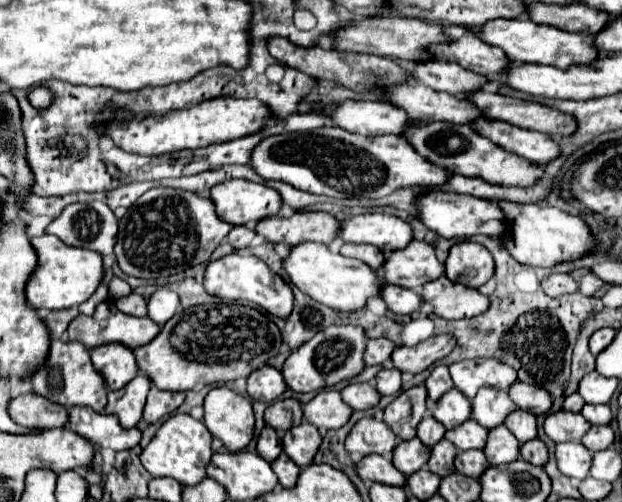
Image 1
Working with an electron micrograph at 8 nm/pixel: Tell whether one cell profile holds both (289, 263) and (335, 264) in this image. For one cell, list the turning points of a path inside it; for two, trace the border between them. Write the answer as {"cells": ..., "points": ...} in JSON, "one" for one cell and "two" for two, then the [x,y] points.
{"cells":"one","points":[[311,268]]}

